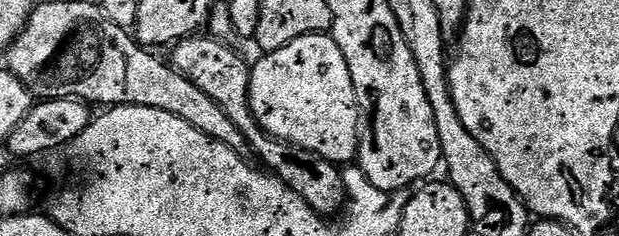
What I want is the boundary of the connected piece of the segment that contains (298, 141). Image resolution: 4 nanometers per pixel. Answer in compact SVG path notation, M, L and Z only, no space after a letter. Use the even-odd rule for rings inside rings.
M332 33L299 36L299 40L291 40L291 44L287 44L278 50L262 53L260 57L261 59L257 63L255 61L252 63L249 72L249 107L255 116L255 120L265 130L265 133L272 136L272 138L279 139L280 142L290 142L307 152L315 152L320 158L328 162L344 164L344 162L350 161L349 163L352 163L357 157L357 149L361 147L363 115L359 100L355 96L355 84L351 80L351 68L347 68L347 60L343 56L339 44L333 39Z

